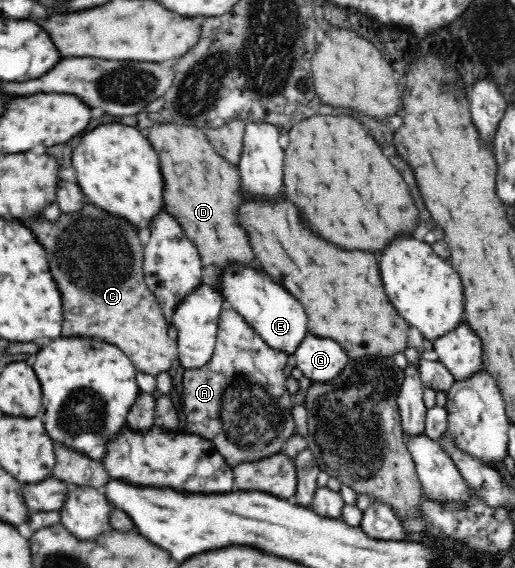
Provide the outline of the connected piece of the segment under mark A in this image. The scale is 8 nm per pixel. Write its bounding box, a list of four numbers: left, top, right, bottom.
[183,306,298,468]

